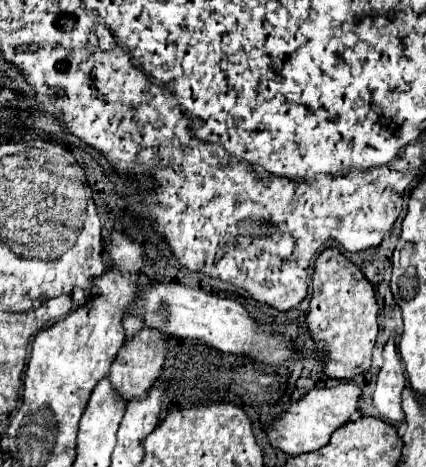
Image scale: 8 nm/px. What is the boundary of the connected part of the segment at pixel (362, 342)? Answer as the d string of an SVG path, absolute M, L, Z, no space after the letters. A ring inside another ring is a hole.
M325 248L317 258L307 324L317 342L315 346L325 352L327 376L353 378L371 368L371 352L377 340L377 312L375 286L365 278L361 268L347 260L337 248Z

